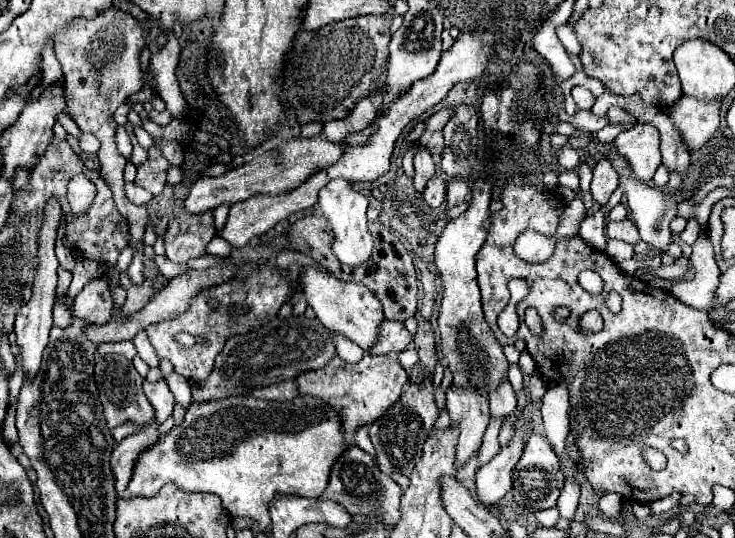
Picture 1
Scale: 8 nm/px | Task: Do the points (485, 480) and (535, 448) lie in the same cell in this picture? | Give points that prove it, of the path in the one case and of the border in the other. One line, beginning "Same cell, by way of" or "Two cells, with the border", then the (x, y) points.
Two cells, with the border (509, 496), (513, 484), (513, 469), (516, 467), (516, 464), (518, 464), (520, 458), (522, 457), (526, 442), (528, 442), (529, 437), (535, 431)

